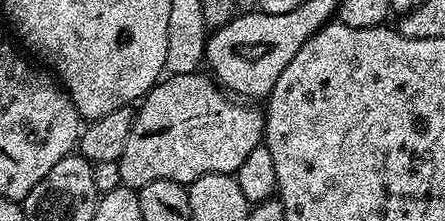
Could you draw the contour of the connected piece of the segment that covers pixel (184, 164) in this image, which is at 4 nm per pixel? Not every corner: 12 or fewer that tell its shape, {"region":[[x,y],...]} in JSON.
{"region":[[208,73],[141,99],[117,167],[138,191],[236,175],[264,113]]}

